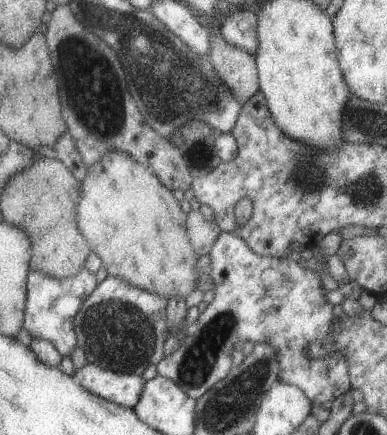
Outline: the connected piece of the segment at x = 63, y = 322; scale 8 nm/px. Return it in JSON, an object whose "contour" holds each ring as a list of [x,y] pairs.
{"contour":[[[85,267],[81,268],[75,276],[57,278],[41,274],[37,270],[29,270],[26,278],[26,303],[23,317],[23,328],[32,338],[50,342],[60,356],[71,356],[76,347],[76,334],[74,331],[73,317],[81,308],[83,300],[91,294],[95,283],[95,275]]]}

